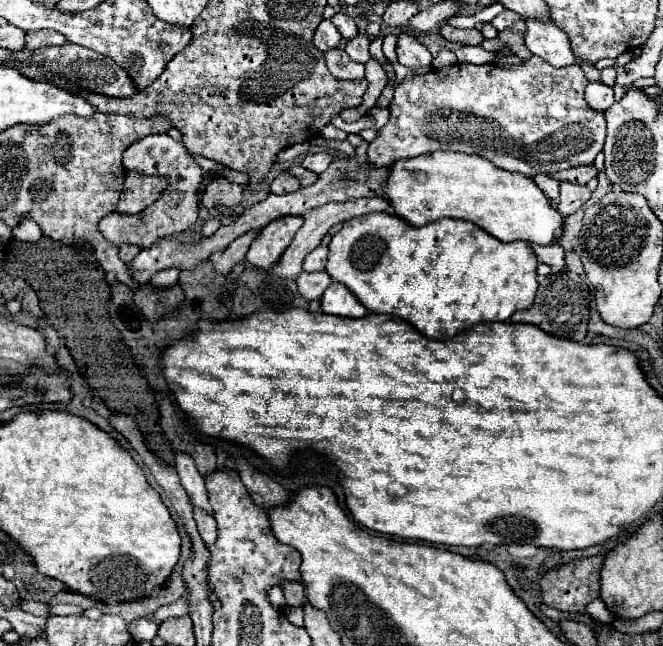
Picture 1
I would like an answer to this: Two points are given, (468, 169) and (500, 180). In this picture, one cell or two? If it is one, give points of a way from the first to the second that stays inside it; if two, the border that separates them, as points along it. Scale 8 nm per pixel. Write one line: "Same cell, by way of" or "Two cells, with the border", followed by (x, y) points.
Same cell, by way of (481, 172)

